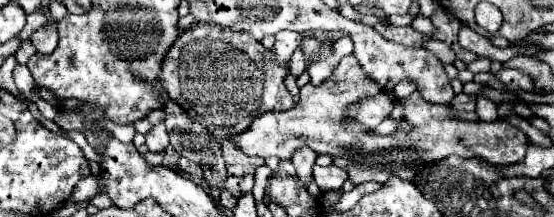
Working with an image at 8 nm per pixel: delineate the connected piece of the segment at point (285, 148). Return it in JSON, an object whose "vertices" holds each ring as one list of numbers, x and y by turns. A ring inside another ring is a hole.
{"vertices":[[345,56,341,58,341,62,337,64,337,68,331,72,331,76,319,84,319,86,303,86,299,92,299,102,295,104,295,108,291,110,283,110,283,112,265,112,261,116,257,116,251,124,251,128,243,134,231,136,231,140,243,150,247,152,247,156,259,156,259,158,269,158,269,156,277,156,279,160,291,160,293,152,297,148,309,146,313,152,317,154,327,154,331,156,333,164,343,168,347,172,347,178,359,186,363,182,385,182,387,178,399,176,399,178,407,178,413,180,417,176,417,168,423,164,433,164,439,162,451,154,457,154,461,158,475,158,479,156,481,160,487,160,489,164,495,166,507,166,507,164,517,164,519,160,523,160,523,152,527,148,527,140,521,138,517,142,517,136,511,132,517,132,517,128,513,128,509,122,505,120,495,120,495,122,467,122,467,120,457,120,451,114,449,106,441,106,441,104,431,104,427,100,423,100,423,96,419,92,409,94,407,98,401,100,403,106,403,120,411,126,411,130,393,130,391,134,377,134,373,130,369,130,363,124,357,122,347,122,347,110,351,104,363,100,363,98,371,98,375,94,383,92,383,88,379,84,375,84,375,80,363,76,363,70,359,68,359,62,355,60,355,56]]}

